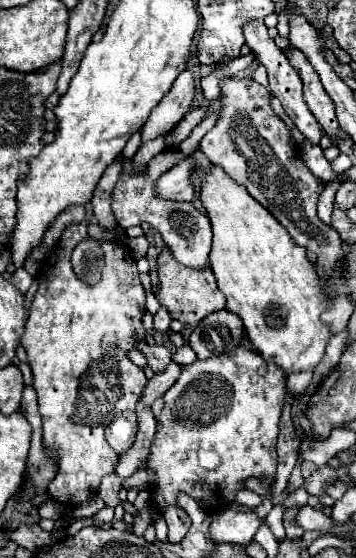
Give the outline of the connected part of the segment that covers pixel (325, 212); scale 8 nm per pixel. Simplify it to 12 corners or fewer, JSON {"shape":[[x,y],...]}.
{"shape":[[338,182],[326,184],[318,198],[318,218],[330,224]]}

